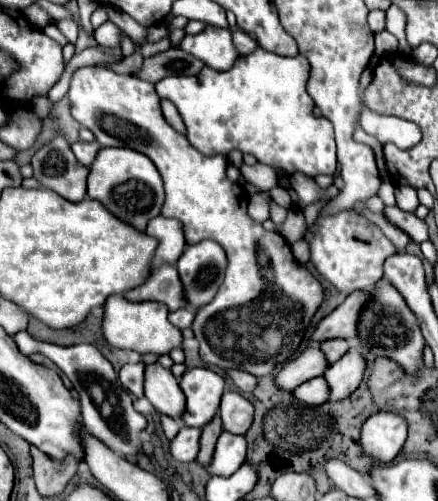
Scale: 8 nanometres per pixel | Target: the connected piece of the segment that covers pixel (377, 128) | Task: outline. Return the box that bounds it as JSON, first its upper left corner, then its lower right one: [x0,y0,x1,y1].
[359,107,422,149]

